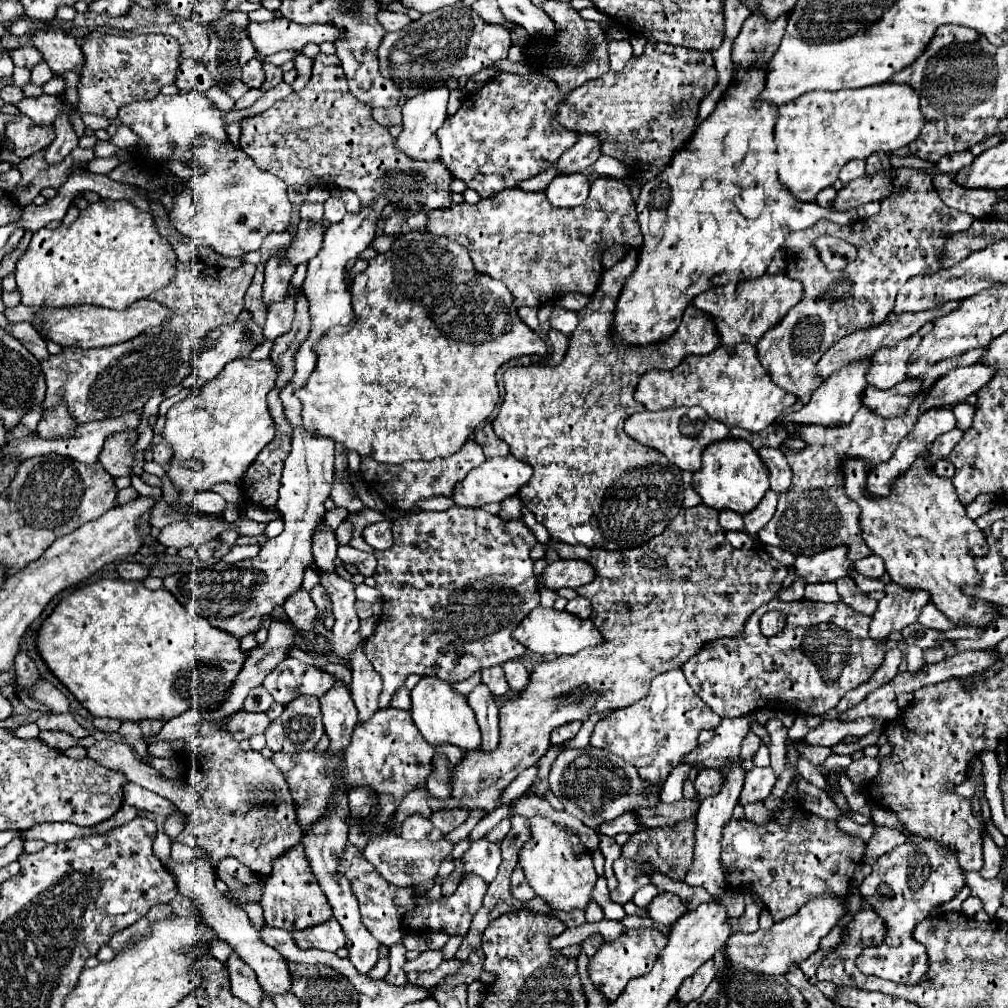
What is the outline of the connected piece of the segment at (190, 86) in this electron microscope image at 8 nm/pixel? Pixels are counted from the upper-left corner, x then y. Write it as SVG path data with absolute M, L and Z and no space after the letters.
M189 58L189 60L181 62L181 66L177 70L175 84L181 90L207 92L211 86L215 86L215 80L213 80L213 76L209 74L209 70L205 68L205 64L201 60Z

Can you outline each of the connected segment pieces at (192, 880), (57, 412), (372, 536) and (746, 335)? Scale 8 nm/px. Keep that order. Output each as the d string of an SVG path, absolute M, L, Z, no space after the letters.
M197 858L193 862L185 862L185 864L179 864L175 860L169 860L165 862L165 868L175 876L175 882L177 882L177 890L181 894L185 894L193 904L195 908L201 912L203 916L203 922L207 928L211 928L217 938L221 938L223 942L231 944L231 948L235 952L239 952L239 956L255 970L257 974L257 982L263 986L263 990L271 996L277 996L277 994L287 994L291 992L291 974L287 970L287 962L285 958L271 946L267 946L261 938L259 938L259 932L253 928L253 924L249 922L249 916L233 906L217 888L215 888L215 870L211 868L211 864L203 858Z
M59 404L55 408L47 408L43 412L39 424L37 424L37 434L45 440L57 440L57 438L71 438L75 434L77 422L69 416L67 406Z
M381 520L375 522L371 526L367 526L363 530L363 538L369 546L373 546L375 550L387 550L393 544L393 536L391 536L391 522L389 520Z
M763 274L763 278L755 278L751 282L739 282L739 286L723 286L717 290L709 290L707 294L701 294L699 298L695 298L693 306L701 312L707 312L717 328L717 334L721 338L721 346L725 346L731 354L735 352L737 344L757 344L759 338L771 330L773 326L777 326L783 316L789 312L789 308L793 308L803 294L803 286L791 278L787 278L787 274Z

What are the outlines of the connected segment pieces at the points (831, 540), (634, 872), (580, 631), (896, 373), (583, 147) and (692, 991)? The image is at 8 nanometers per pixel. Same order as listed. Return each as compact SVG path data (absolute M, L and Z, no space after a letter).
M923 394L915 398L911 410L907 410L903 418L895 420L875 418L871 410L861 408L851 424L839 426L839 430L827 430L825 426L801 426L795 430L795 436L805 442L803 450L793 450L785 442L781 442L779 450L787 450L785 458L793 470L793 480L789 490L779 498L773 518L757 532L761 542L789 550L795 556L819 554L839 544L849 546L849 558L853 562L869 556L871 550L863 542L863 534L859 528L859 506L845 494L841 456L863 458L869 468L875 468L875 464L879 462L887 462L901 438L915 426L921 400Z
M695 820L689 822L679 822L673 828L649 828L649 830L639 830L631 836L631 840L623 846L623 854L621 858L615 860L613 870L617 876L617 888L613 892L609 892L609 898L617 904L625 904L633 898L633 894L641 888L641 870L639 866L643 862L651 862L655 864L665 876L669 876L671 880L681 880L685 878L689 866L691 866L691 858L693 858L693 842L695 842Z
M537 606L531 614L527 614L527 618L523 618L523 622L515 628L511 638L521 642L527 650L541 654L541 656L575 654L587 646L597 646L599 642L603 642L599 630L595 630L595 626L591 626L591 620L581 620L581 618L575 618L573 614L567 614L565 610L559 612L555 608L543 608L543 606Z
M931 322L925 324L911 338L905 338L903 342L899 342L899 346L895 346L895 350L879 350L879 354L875 354L875 358L871 358L871 368L865 376L867 382L871 386L879 386L883 390L903 382L907 366L909 366L909 356L917 350L919 342L929 332L931 332Z
M583 134L579 142L559 158L557 168L561 174L585 172L599 156L601 156L601 140L597 138L597 134Z
M705 962L691 978L685 978L683 980L683 986L679 986L679 1004L685 1006L687 1002L699 998L705 988L709 986L709 982L713 980L715 976L715 962Z

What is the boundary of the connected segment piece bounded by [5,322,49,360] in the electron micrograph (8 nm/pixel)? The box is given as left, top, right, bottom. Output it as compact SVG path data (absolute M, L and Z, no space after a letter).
M18 322L5 326L5 332L9 332L14 338L19 340L29 352L35 354L37 360L49 358L47 352L47 344L45 340L39 336L39 332L29 322Z

